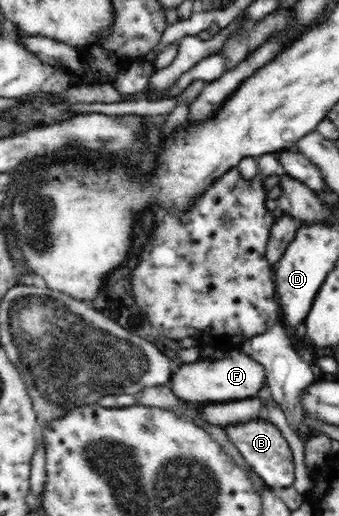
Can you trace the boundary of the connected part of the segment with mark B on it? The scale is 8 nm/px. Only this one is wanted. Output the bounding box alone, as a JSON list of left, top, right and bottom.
[223,418,295,490]

